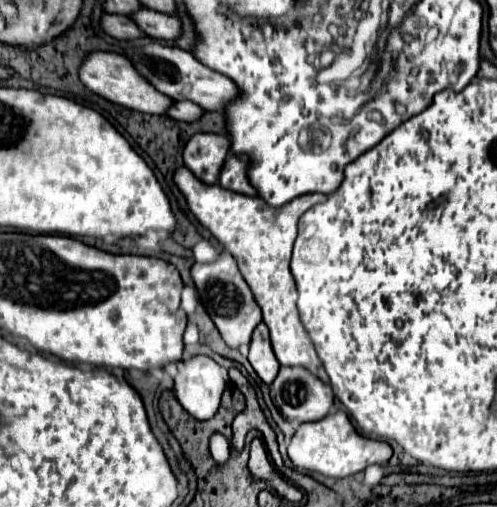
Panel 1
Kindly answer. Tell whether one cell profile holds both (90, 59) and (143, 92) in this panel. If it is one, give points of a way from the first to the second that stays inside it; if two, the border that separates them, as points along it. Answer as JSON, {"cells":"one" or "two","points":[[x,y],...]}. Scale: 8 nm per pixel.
{"cells":"one","points":[[114,80]]}

